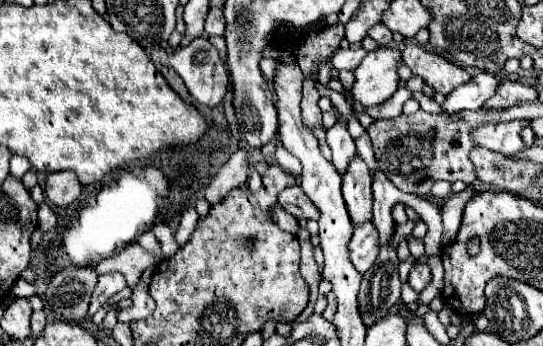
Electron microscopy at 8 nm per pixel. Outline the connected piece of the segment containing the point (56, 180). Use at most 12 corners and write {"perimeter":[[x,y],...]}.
{"perimeter":[[70,171],[50,173],[46,195],[54,205],[66,207],[82,185]]}

